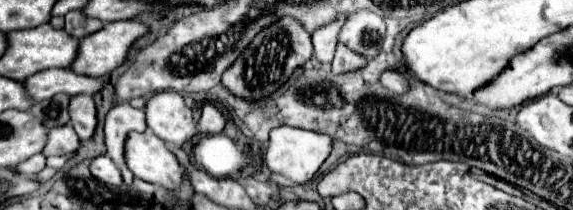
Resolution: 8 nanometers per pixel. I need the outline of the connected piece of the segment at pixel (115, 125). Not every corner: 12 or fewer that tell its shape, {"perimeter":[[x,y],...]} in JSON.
{"perimeter":[[129,103],[105,117],[107,155],[121,169],[125,185],[133,173],[123,161],[127,133],[145,131],[145,113]]}

